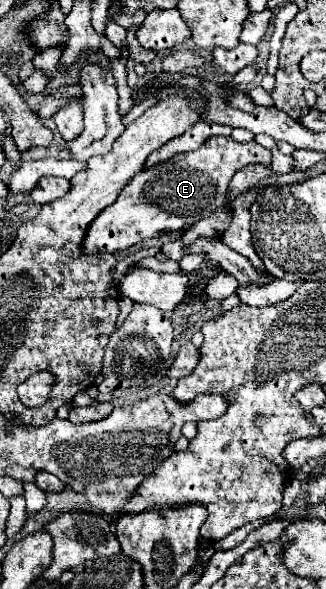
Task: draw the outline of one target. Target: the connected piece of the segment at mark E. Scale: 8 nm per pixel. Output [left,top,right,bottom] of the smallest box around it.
[84,136,270,254]

